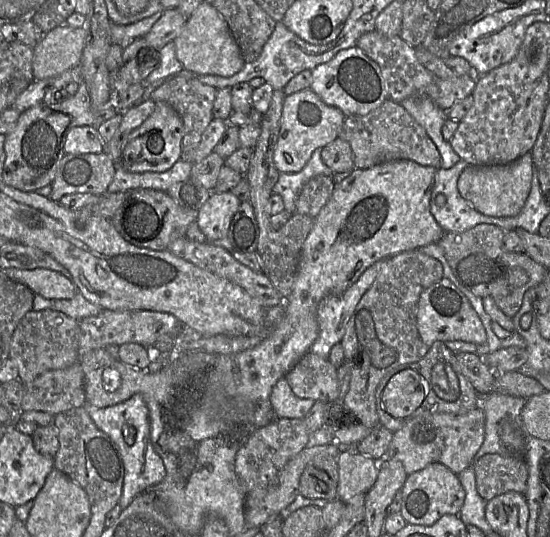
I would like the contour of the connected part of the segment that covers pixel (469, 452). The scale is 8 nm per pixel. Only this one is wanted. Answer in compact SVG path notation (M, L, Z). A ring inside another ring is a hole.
M477 407L464 415L431 413L419 408L404 426L393 433L393 438L384 459L403 464L407 475L424 469L431 463L440 463L455 474L473 467L475 455L485 438L485 415Z

